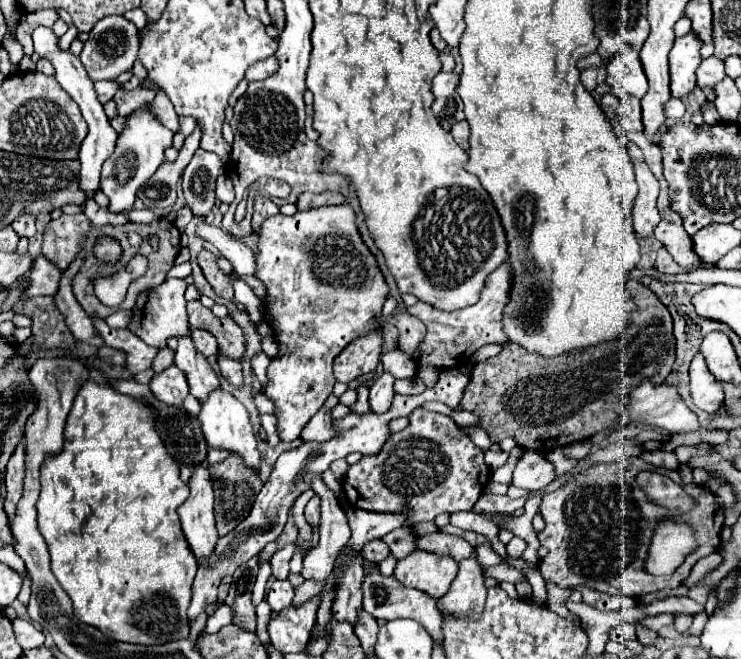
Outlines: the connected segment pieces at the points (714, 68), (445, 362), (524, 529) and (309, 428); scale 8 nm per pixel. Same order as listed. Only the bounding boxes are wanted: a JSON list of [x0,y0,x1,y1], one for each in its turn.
[[697,56,725,88],[407,262,511,370],[501,496,541,564],[301,394,339,442]]

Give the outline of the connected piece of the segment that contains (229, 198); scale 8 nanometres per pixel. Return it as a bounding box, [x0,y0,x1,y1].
[217,176,233,204]

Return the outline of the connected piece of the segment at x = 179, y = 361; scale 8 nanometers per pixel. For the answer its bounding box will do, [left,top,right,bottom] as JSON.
[175,336,219,402]

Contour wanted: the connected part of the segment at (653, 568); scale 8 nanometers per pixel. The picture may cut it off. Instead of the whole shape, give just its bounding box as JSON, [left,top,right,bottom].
[647,522,697,576]

